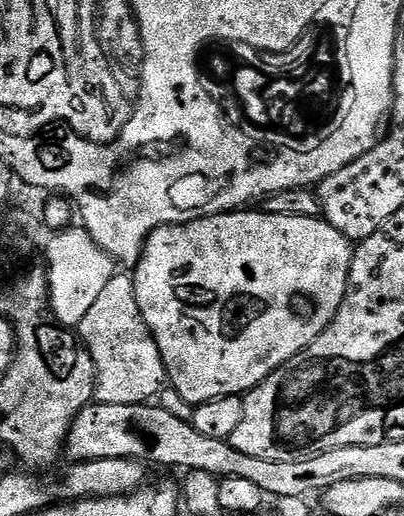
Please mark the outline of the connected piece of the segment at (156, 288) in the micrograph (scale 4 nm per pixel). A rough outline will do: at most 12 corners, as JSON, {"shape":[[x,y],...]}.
{"shape":[[322,217],[159,227],[133,268],[170,386],[242,397],[334,321]]}

